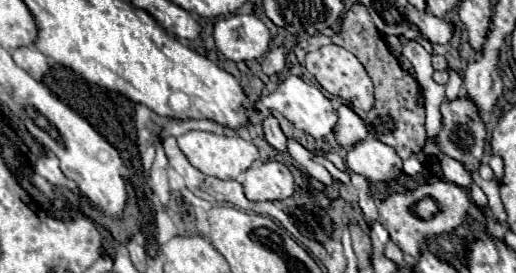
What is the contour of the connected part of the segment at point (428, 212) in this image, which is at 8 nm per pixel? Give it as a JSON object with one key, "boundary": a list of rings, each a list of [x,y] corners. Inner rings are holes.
{"boundary":[[[425,196],[413,204],[413,214],[421,220],[431,220],[437,212],[439,212],[439,204],[429,196]]]}

